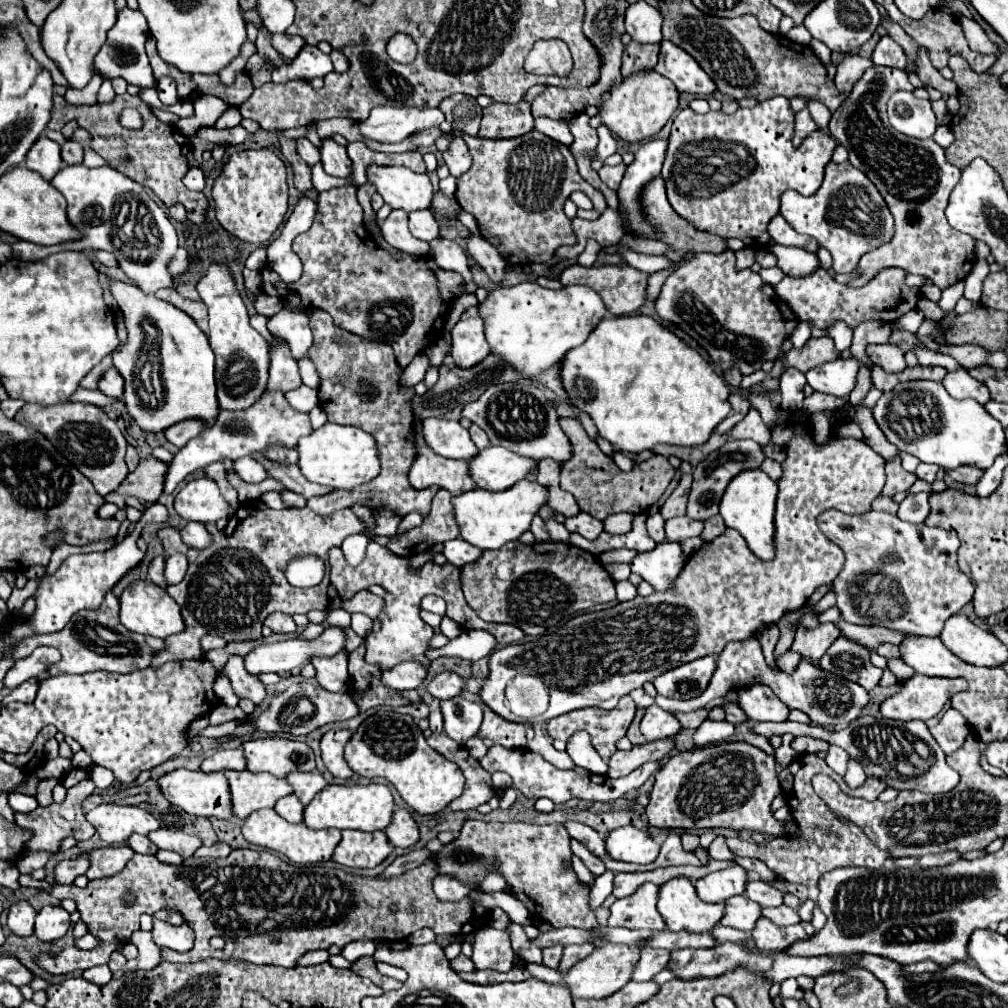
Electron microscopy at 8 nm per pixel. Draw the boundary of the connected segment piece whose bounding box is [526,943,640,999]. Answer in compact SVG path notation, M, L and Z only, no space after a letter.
M600 943L594 947L594 951L578 961L566 975L558 973L556 969L548 969L544 965L528 965L526 969L530 971L532 977L552 983L552 985L566 985L572 991L572 997L582 997L582 999L604 999L620 991L628 981L632 981L632 971L634 965L640 959L640 949L630 949L628 945L614 945L614 943Z

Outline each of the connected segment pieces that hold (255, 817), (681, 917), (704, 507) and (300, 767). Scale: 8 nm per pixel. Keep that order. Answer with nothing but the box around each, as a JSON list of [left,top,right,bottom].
[[242,809,342,865],[658,877,724,933],[686,439,766,521],[244,737,314,777]]

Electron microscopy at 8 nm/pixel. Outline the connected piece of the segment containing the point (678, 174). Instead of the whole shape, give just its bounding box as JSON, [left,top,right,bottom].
[662,97,836,249]

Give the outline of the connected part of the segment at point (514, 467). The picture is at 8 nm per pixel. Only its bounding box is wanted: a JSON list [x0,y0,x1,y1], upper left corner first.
[470,445,536,491]

